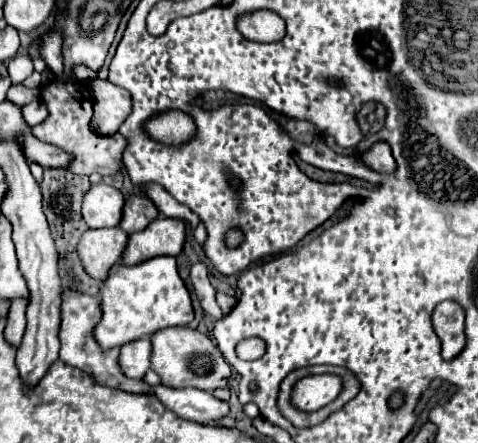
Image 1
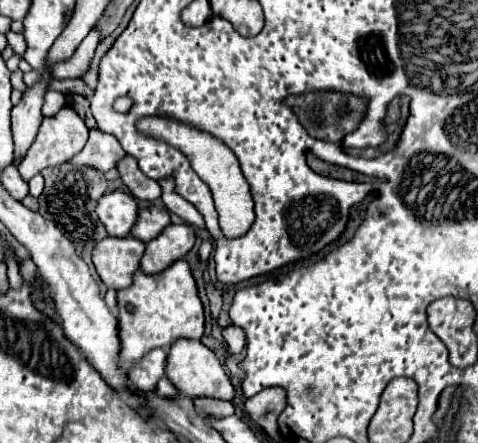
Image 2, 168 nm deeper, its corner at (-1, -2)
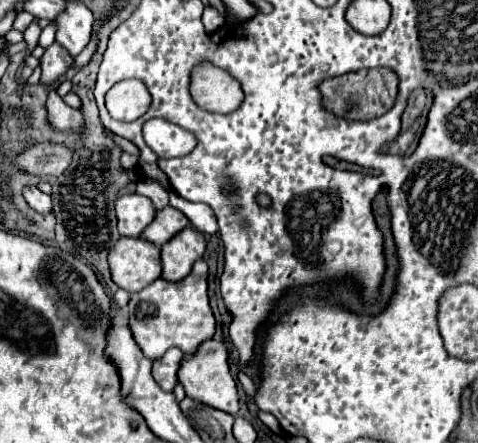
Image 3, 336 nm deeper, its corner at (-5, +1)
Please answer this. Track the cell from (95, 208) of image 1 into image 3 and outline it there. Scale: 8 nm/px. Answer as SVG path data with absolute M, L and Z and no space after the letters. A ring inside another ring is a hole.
M137 193L121 195L115 201L115 211L117 211L117 221L119 221L117 227L123 237L141 237L143 229L155 217L155 207L151 199Z

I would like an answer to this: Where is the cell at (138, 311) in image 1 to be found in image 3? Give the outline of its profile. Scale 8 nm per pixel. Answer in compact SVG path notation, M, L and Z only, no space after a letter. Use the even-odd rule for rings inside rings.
M197 261L191 275L187 275L183 281L169 283L165 279L157 279L143 291L131 295L129 325L133 339L145 357L151 361L161 359L169 347L179 347L185 355L193 355L203 341L215 335L215 317L207 297L207 277L207 263Z

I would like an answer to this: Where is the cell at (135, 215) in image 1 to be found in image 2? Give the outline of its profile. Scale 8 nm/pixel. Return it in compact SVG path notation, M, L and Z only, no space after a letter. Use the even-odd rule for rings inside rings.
M149 206L139 210L139 218L135 222L135 226L131 228L131 236L141 240L141 242L149 242L153 240L167 224L169 224L169 212L165 208L159 206Z

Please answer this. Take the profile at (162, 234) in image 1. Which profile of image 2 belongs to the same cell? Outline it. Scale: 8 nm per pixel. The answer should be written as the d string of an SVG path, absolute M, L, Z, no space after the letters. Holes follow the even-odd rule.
M169 224L157 238L145 244L141 270L157 274L171 262L183 258L195 244L195 228L189 224Z

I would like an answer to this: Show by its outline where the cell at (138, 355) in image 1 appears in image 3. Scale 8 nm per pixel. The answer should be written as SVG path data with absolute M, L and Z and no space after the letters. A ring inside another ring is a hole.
M171 347L159 361L153 361L153 379L163 391L173 391L173 387L177 385L177 369L183 357L183 351Z

